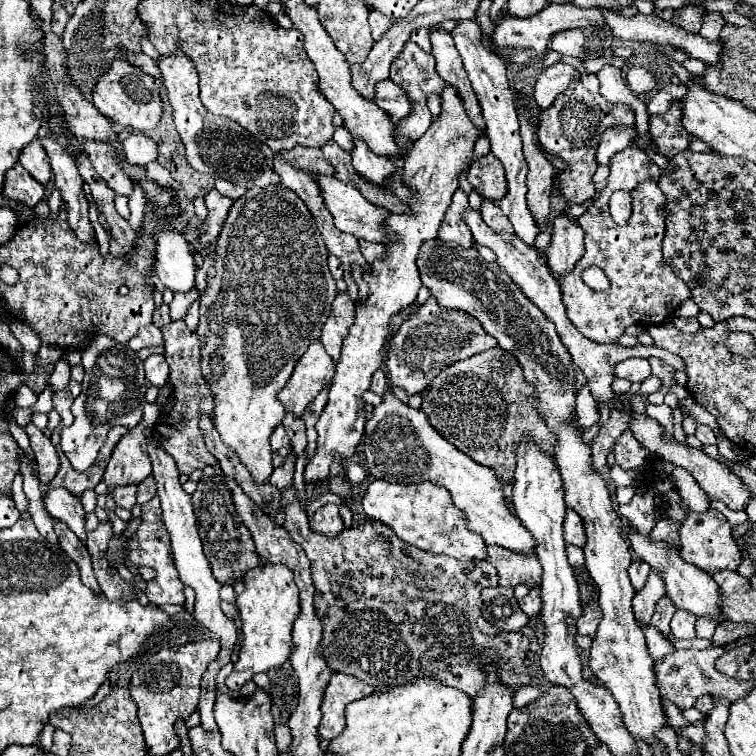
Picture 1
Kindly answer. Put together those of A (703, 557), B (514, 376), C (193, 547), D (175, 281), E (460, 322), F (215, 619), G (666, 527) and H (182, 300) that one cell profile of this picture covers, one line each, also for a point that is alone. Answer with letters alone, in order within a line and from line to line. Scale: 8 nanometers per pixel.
A
B
C F
D
E
G
H

